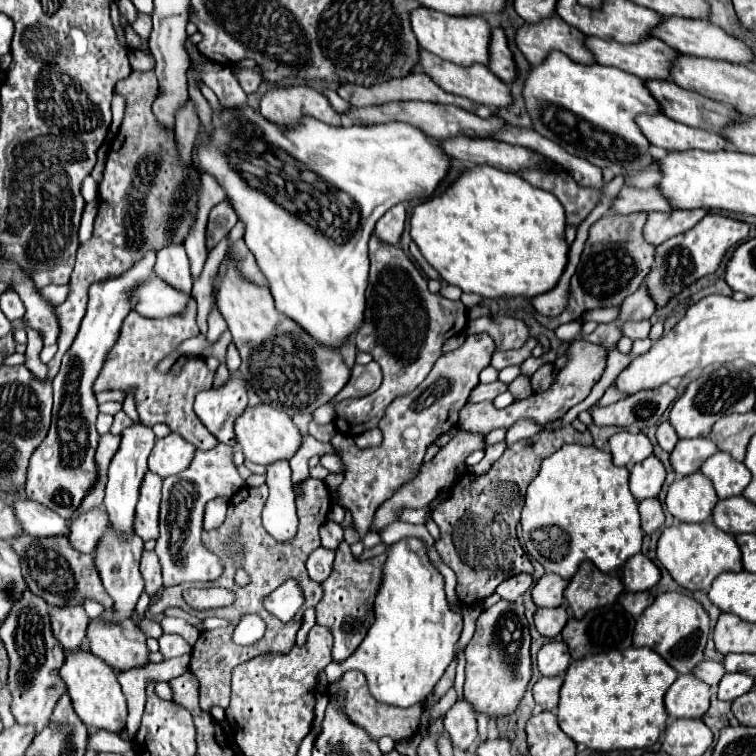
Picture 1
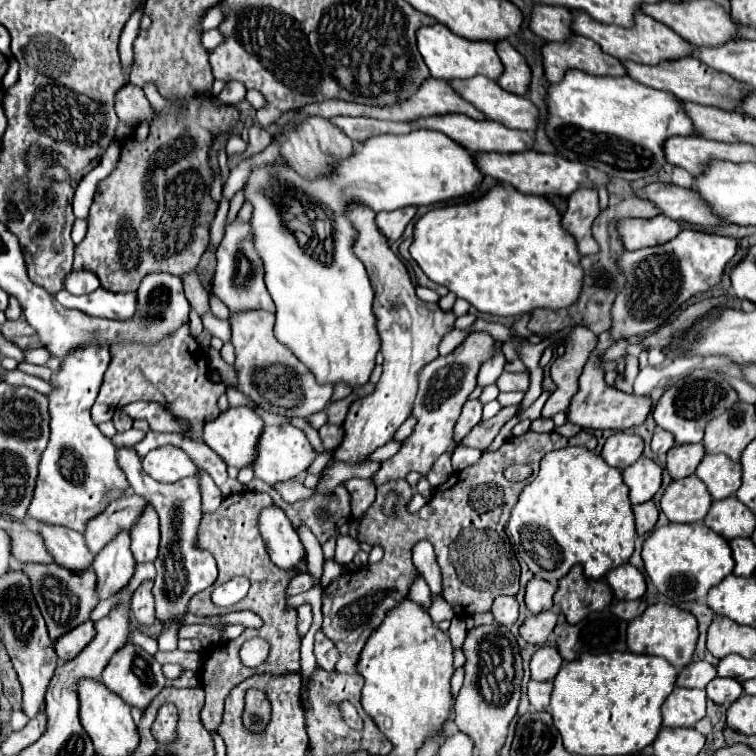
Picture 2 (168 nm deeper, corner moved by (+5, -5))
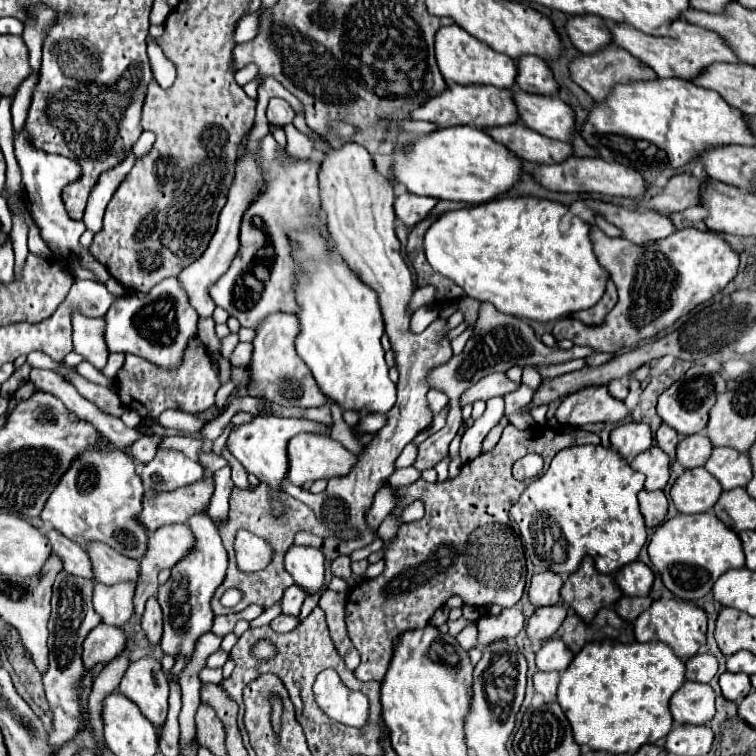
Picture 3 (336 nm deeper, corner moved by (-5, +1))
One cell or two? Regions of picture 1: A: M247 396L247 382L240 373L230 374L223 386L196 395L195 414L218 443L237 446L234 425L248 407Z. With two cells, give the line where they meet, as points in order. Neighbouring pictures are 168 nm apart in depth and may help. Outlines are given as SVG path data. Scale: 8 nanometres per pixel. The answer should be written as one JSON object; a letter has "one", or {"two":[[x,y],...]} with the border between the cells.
{"A":"one"}

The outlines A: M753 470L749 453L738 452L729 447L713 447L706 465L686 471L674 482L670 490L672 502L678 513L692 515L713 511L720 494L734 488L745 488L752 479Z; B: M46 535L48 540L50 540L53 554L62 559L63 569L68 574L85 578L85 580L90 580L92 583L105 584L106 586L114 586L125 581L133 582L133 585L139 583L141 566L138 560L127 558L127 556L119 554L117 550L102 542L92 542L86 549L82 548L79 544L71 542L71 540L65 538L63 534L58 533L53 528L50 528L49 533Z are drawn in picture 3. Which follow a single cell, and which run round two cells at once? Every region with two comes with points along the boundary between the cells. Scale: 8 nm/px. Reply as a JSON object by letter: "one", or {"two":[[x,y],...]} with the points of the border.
{"A":{"two":[[703,466],[714,478],[723,490]]},"B":{"two":[[86,549],[91,565],[96,581]]}}

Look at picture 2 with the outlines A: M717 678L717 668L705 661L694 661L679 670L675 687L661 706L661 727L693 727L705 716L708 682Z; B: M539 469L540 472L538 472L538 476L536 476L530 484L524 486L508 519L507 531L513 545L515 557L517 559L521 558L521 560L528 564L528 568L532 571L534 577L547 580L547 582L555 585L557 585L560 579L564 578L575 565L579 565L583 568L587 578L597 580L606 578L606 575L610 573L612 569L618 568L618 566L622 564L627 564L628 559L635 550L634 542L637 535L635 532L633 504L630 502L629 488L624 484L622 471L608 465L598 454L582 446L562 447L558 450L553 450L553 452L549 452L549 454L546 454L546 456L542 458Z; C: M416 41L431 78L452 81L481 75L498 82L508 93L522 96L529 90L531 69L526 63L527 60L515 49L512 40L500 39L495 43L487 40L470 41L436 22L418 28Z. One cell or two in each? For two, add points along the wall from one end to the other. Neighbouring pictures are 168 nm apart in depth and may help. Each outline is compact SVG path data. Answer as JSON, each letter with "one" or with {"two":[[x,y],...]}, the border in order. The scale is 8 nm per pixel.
{"A":{"two":[[675,686],[690,687],[704,689]]},"B":"one","C":{"two":[[495,43],[494,49],[501,61],[502,70],[494,80]]}}

